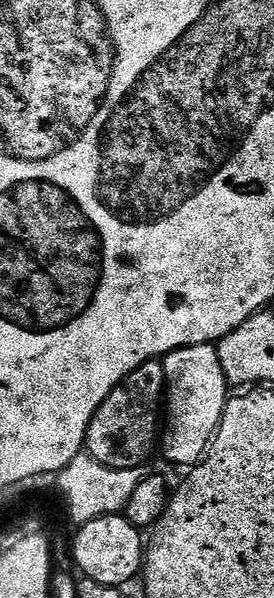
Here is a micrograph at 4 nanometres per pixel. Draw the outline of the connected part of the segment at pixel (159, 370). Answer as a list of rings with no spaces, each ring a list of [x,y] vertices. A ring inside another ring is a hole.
[[[162,361],[141,364],[97,408],[87,429],[86,453],[109,468],[146,467],[161,438],[161,407],[165,402],[165,368]]]

